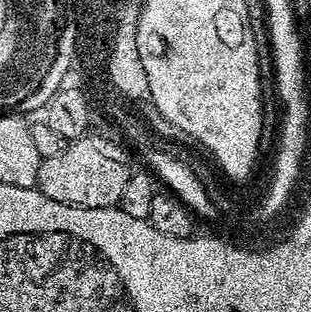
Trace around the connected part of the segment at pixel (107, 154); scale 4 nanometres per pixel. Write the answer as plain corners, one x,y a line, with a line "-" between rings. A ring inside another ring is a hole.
88,136
68,142
62,153
41,162
36,188
47,195
47,199
84,209
112,209
120,206
123,186
127,183
131,166
105,148
109,147

